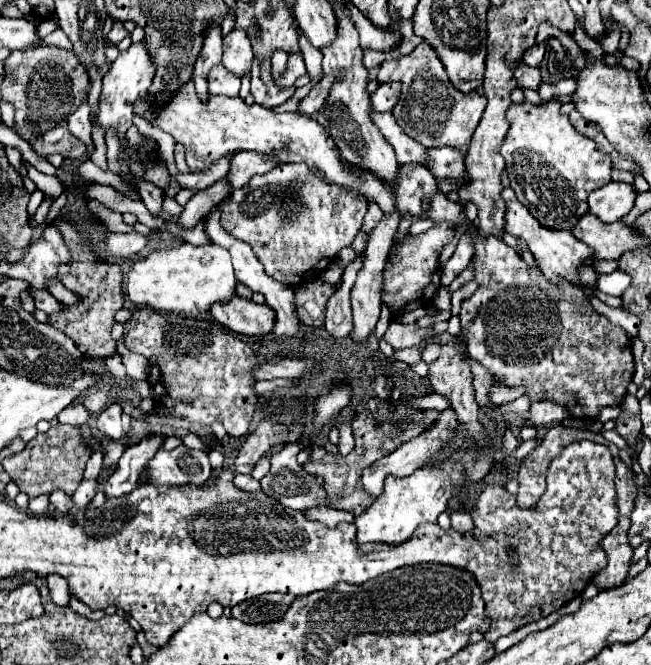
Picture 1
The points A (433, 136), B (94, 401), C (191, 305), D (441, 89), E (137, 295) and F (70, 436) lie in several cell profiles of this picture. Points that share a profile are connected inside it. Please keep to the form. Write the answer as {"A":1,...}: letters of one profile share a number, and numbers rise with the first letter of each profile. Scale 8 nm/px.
{"A":1,"B":2,"C":3,"D":1,"E":3,"F":4}

